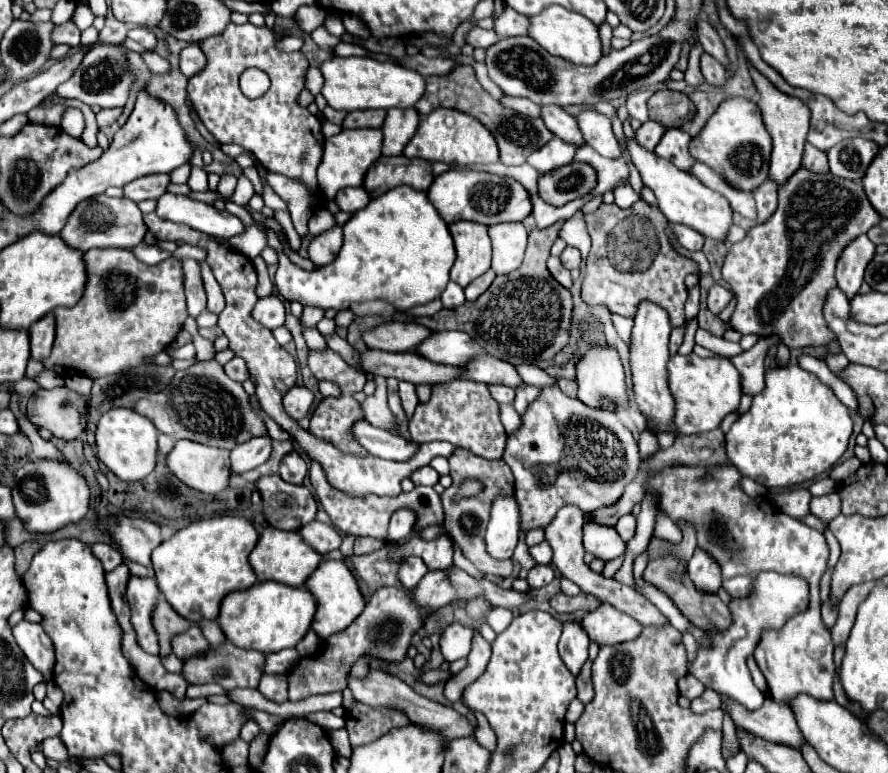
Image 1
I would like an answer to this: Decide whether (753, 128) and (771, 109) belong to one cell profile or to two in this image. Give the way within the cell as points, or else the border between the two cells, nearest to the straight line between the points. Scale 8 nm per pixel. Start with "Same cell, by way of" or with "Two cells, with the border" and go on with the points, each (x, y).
Two cells, with the border (755, 100), (760, 108), (766, 131), (768, 131), (773, 141), (769, 178)

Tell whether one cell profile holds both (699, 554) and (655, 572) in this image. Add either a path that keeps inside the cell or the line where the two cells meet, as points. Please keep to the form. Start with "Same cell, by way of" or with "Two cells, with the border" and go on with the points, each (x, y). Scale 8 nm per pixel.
Two cells, with the border (687, 564), (690, 579), (692, 579), (692, 581), (696, 584), (696, 587), (699, 588), (700, 591), (705, 591), (711, 594), (717, 593)

